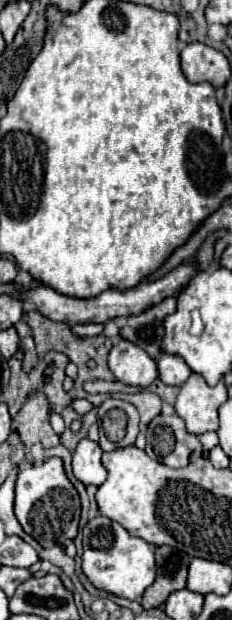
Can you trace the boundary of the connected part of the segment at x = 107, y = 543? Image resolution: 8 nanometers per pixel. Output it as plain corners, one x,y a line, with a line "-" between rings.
97,515
83,529
83,563
81,569
93,587
125,599
141,599
143,591
155,581
153,549
147,541
133,537
121,523

